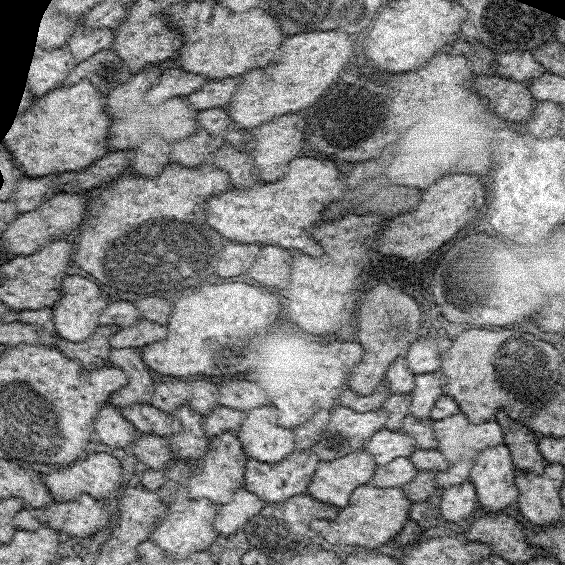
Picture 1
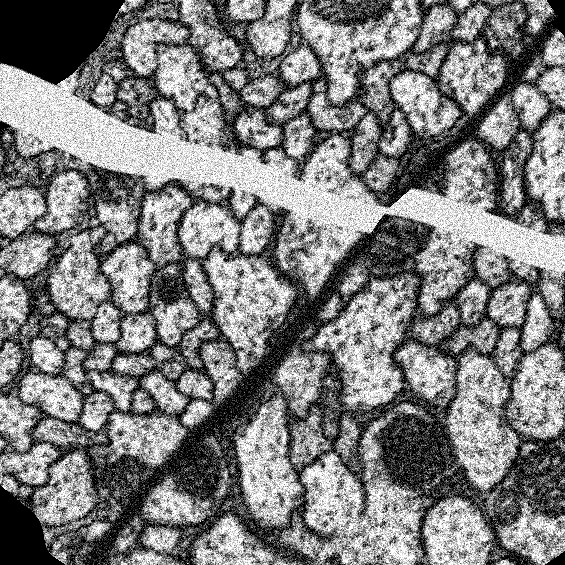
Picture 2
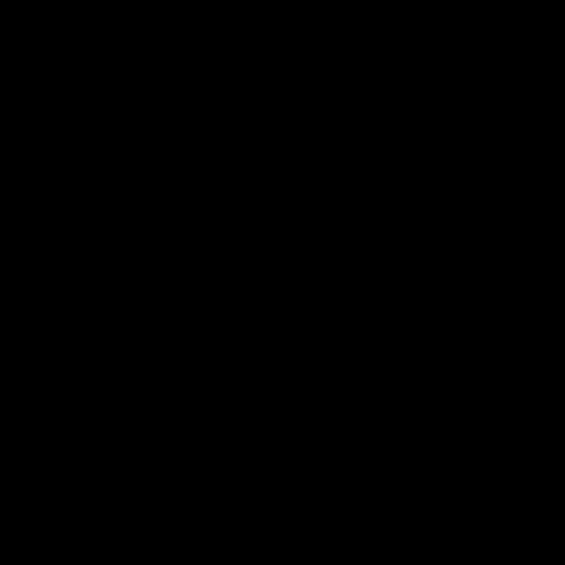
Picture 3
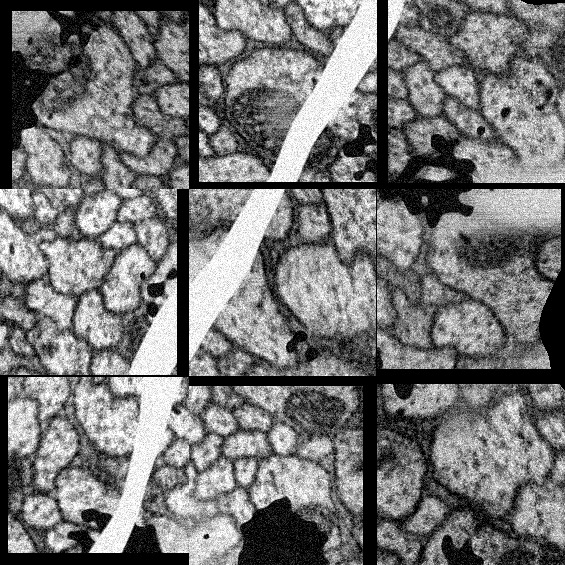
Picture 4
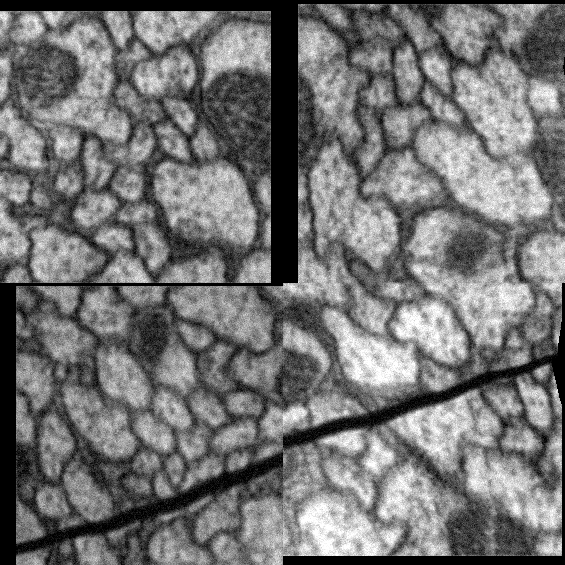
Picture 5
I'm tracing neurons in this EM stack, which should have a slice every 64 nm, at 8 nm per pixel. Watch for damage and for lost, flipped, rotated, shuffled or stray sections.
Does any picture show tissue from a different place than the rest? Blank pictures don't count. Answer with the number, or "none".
none

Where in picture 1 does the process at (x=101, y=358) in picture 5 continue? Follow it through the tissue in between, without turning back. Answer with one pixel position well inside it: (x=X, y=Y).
(x=334, y=483)

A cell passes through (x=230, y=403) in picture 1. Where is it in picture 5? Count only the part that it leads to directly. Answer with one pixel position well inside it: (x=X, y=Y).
(x=152, y=241)

